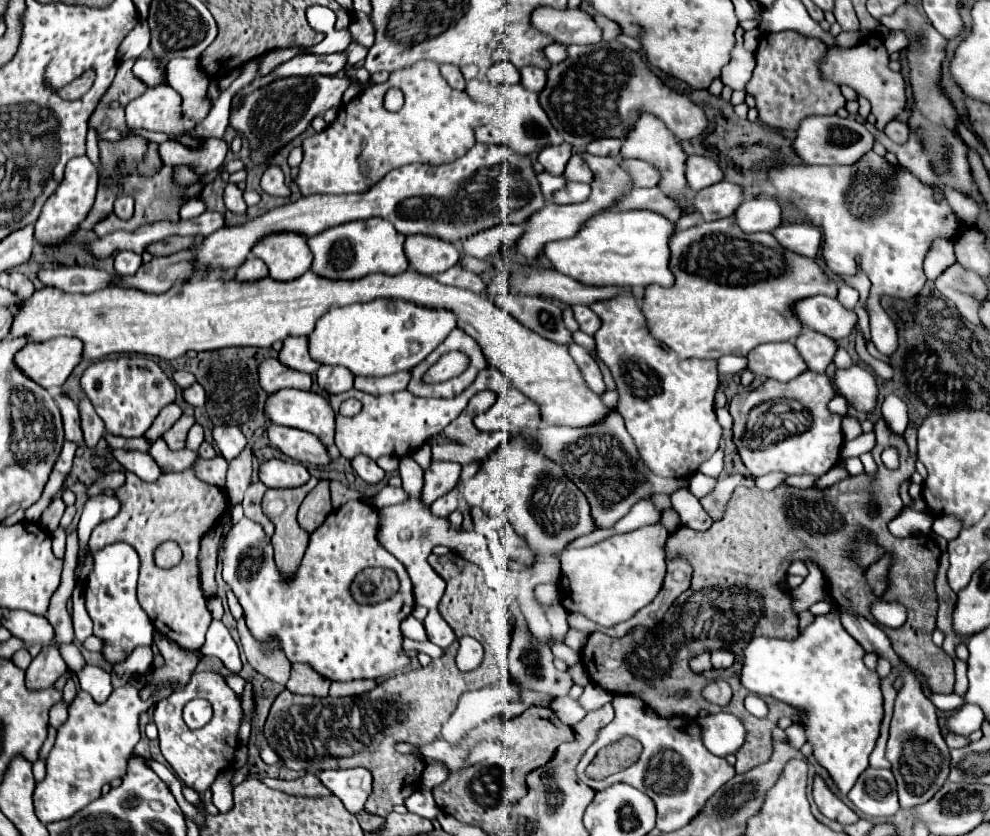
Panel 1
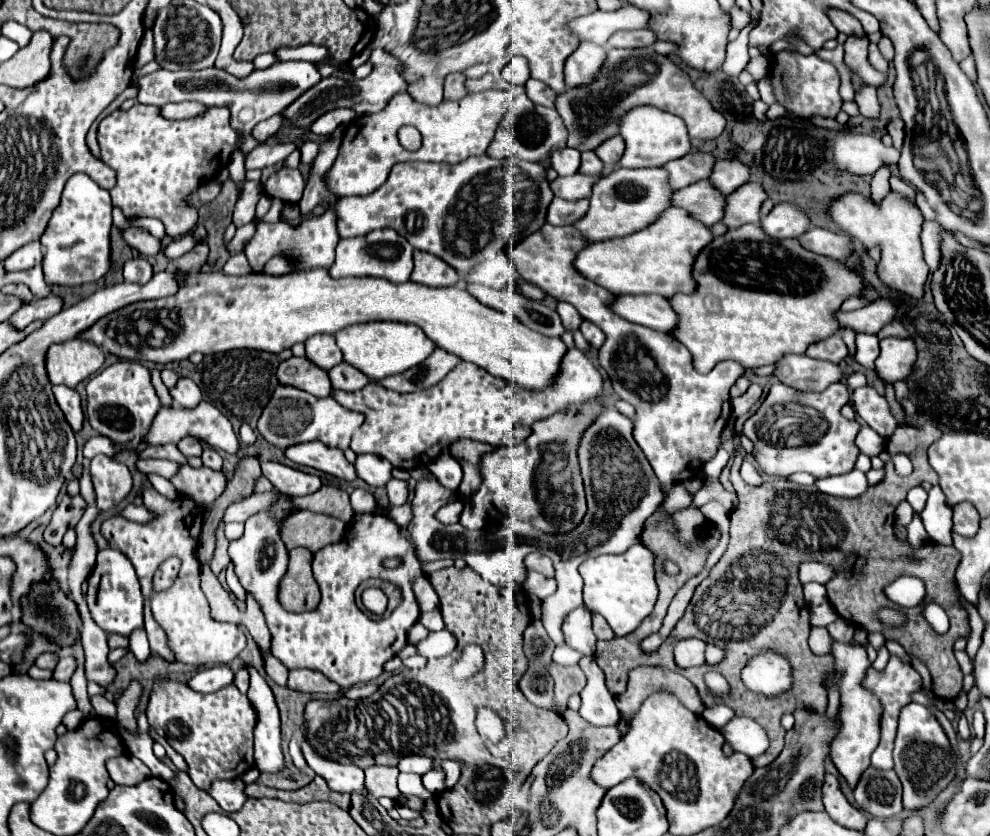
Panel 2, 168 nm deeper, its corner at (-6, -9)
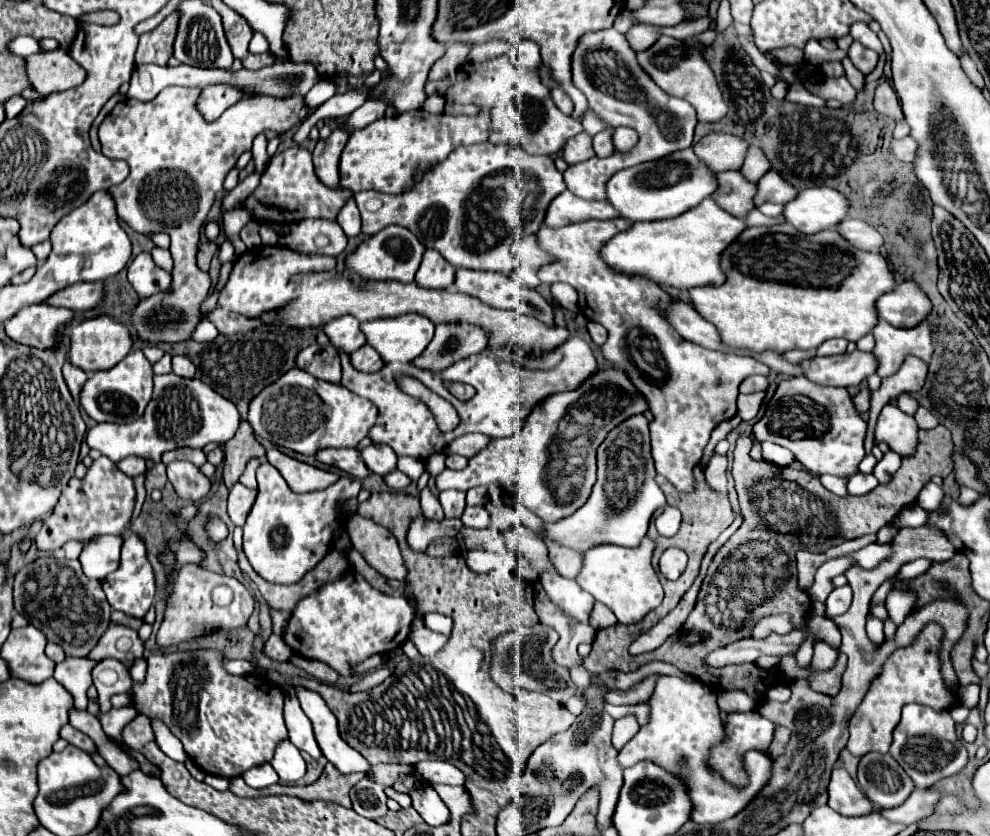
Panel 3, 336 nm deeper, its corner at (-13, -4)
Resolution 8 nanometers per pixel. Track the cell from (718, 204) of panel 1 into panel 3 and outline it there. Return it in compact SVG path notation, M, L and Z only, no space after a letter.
M769 171L759 181L759 193L755 197L755 205L759 207L765 201L783 205L783 203L789 203L791 199L795 199L795 195L797 195L797 189L791 187L791 183L787 183L779 175L779 171Z

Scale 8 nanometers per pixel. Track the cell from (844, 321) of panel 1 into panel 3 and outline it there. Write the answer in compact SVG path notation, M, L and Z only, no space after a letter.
M903 281L877 301L879 319L895 327L911 329L931 313L931 301L915 281Z

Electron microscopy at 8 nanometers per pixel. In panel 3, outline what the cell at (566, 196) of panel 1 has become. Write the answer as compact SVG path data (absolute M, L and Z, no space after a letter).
M571 191L559 193L551 205L547 207L547 215L543 219L549 227L565 227L585 219L615 219L617 211L607 201L583 201L575 197Z

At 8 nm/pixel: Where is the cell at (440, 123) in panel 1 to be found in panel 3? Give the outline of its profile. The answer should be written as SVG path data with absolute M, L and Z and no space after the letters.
M409 111L395 117L381 117L363 129L351 131L339 159L339 179L341 185L353 193L373 189L399 195L405 193L403 179L421 179L425 169L433 169L459 145L487 141L487 133L489 117L485 113L479 113L477 117L453 117L443 113L421 119L419 111Z

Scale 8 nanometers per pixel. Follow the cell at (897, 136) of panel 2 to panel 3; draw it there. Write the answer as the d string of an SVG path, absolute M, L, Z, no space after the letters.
M879 83L877 85L877 89L875 89L875 109L879 113L883 113L883 115L893 117L895 121L903 119L897 93L895 93L895 89L889 83Z

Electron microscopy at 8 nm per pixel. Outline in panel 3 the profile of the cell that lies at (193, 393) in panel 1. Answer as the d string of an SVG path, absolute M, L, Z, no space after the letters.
M173 355L171 363L173 363L173 373L181 377L195 377L195 365L185 355Z

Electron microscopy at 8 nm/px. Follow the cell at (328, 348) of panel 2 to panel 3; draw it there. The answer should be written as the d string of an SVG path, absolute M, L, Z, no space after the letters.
M343 315L343 317L327 323L325 333L329 335L335 349L343 349L345 353L353 353L365 345L359 325L361 325L361 321L357 321L353 315Z

